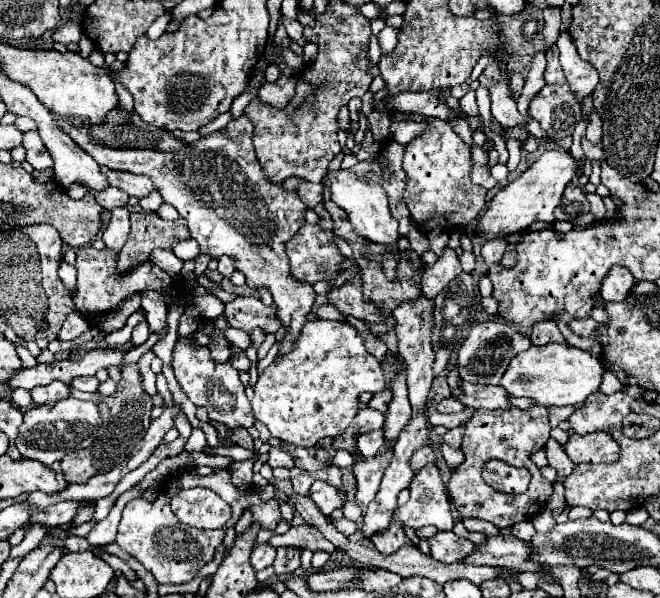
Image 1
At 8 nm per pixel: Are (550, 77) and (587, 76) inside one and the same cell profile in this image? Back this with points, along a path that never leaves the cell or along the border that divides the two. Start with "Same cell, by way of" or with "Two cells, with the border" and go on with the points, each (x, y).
Two cells, with the border (556, 46), (556, 50), (559, 52), (560, 64), (563, 68), (564, 76), (566, 77), (566, 82)

